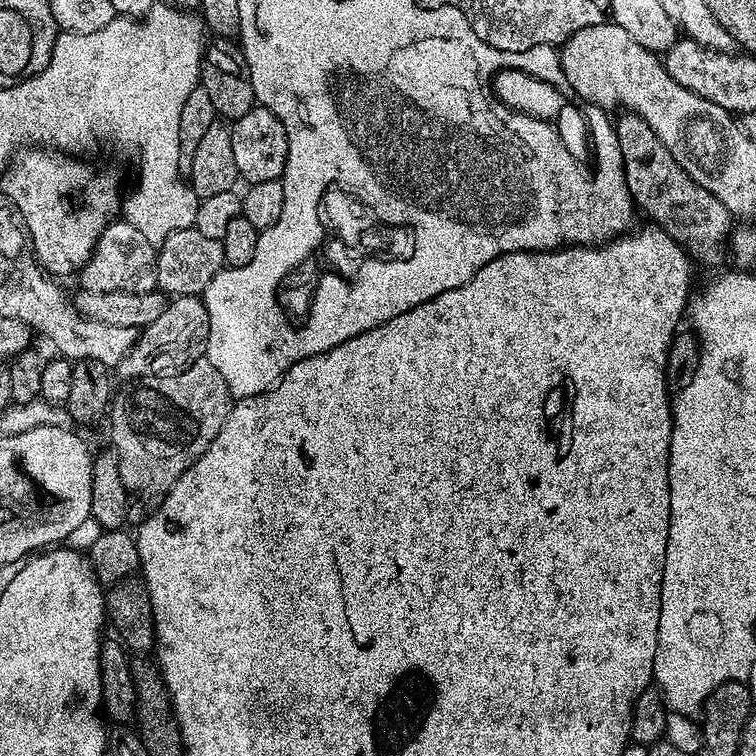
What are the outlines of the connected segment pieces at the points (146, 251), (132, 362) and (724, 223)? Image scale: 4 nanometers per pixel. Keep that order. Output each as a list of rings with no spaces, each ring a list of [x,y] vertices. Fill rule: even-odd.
[[[123,218],[113,219],[104,227],[104,233],[92,248],[90,258],[79,269],[80,288],[86,290],[122,290],[147,292],[156,288],[157,245],[148,241],[146,234]]]
[[[177,296],[169,299],[164,305],[162,314],[158,314],[158,318],[154,318],[154,322],[150,322],[150,326],[139,333],[136,337],[136,345],[130,349],[122,358],[122,362],[115,365],[114,372],[117,377],[121,376],[121,381],[135,382],[149,371],[148,368],[155,362],[156,356],[176,356],[179,352],[188,352],[192,347],[203,345],[208,339],[208,315],[206,314],[206,306],[200,296]]]
[[[624,112],[621,120],[615,121],[618,146],[622,150],[624,173],[628,189],[634,197],[634,204],[649,216],[655,227],[670,234],[679,244],[683,244],[688,254],[697,261],[705,260],[708,264],[716,264],[726,252],[726,238],[734,231],[734,217],[710,190],[702,190],[682,166],[666,150],[654,130],[641,116],[632,112]]]

